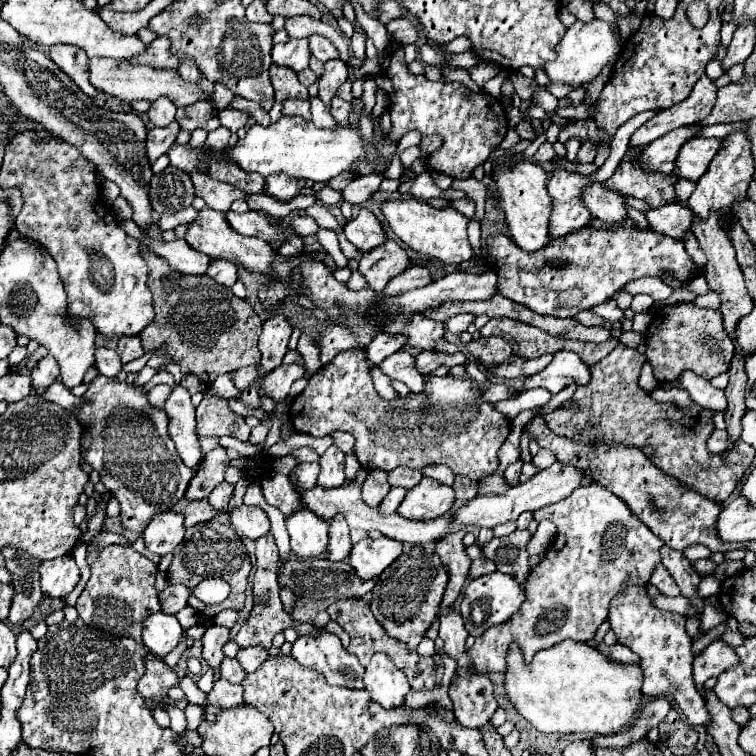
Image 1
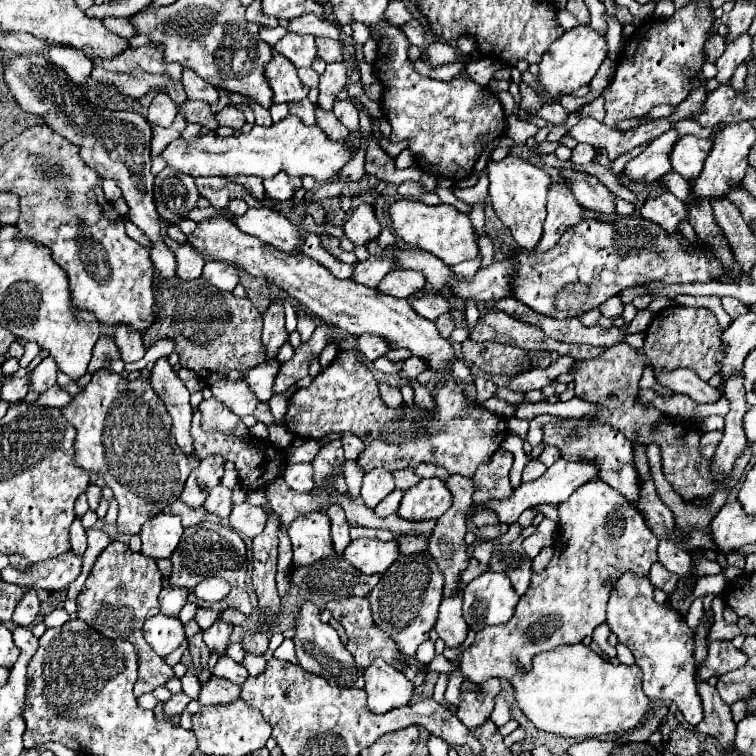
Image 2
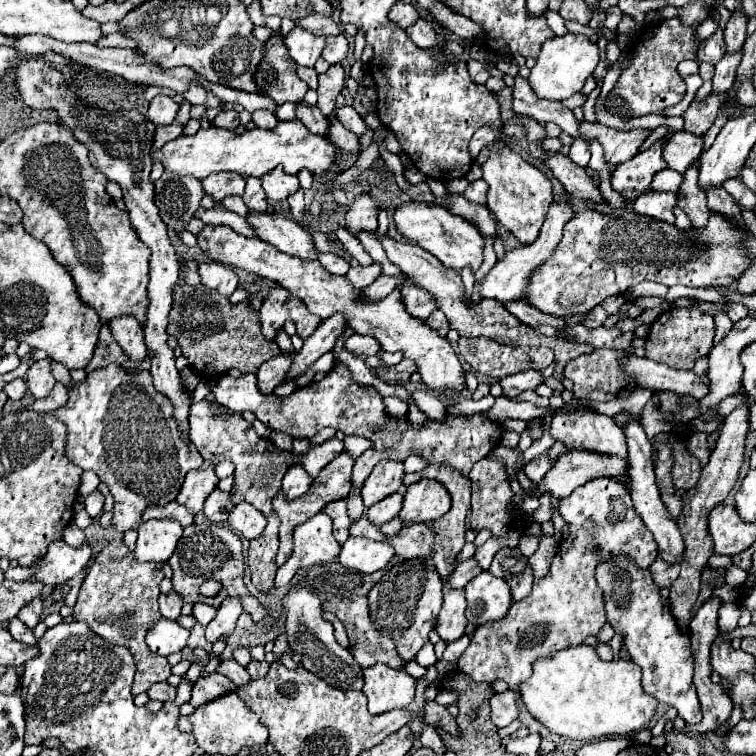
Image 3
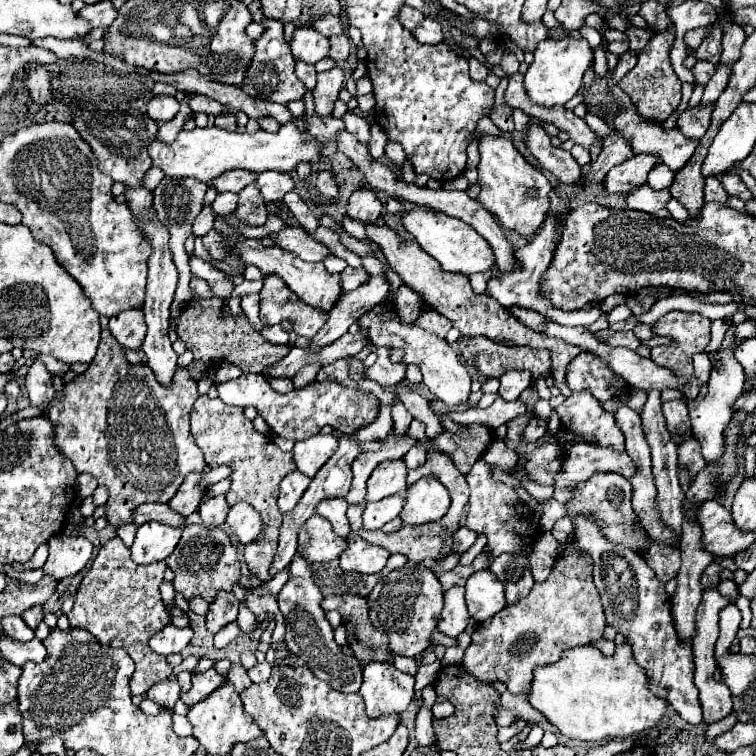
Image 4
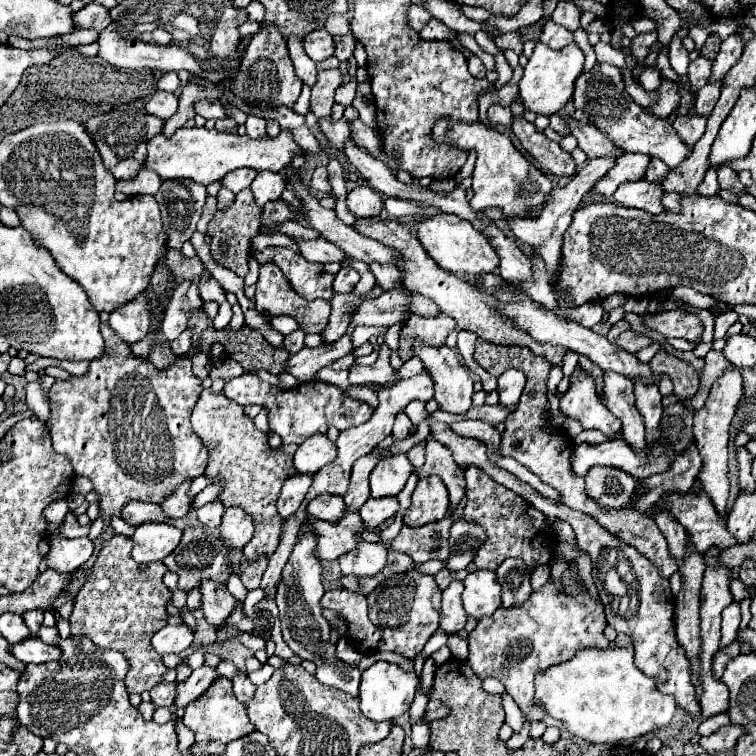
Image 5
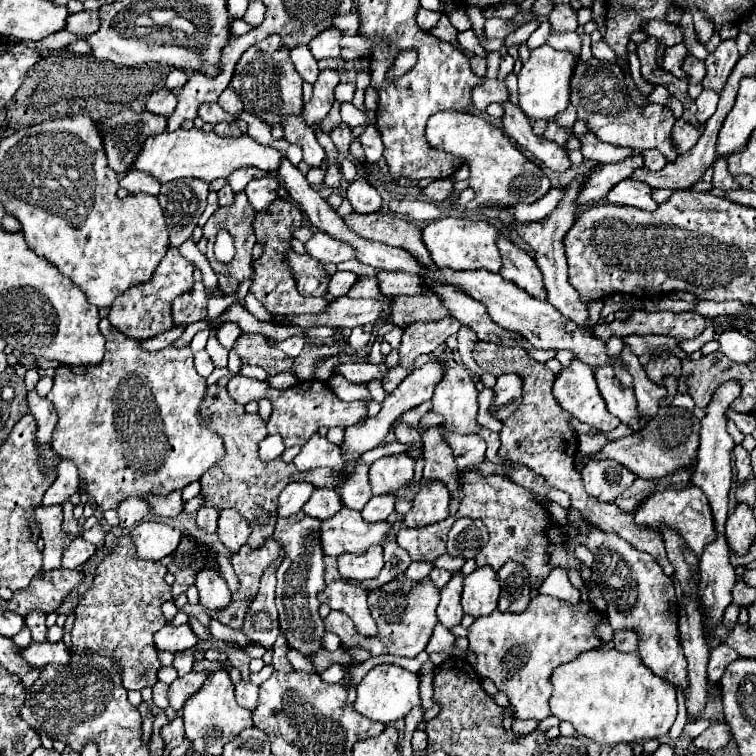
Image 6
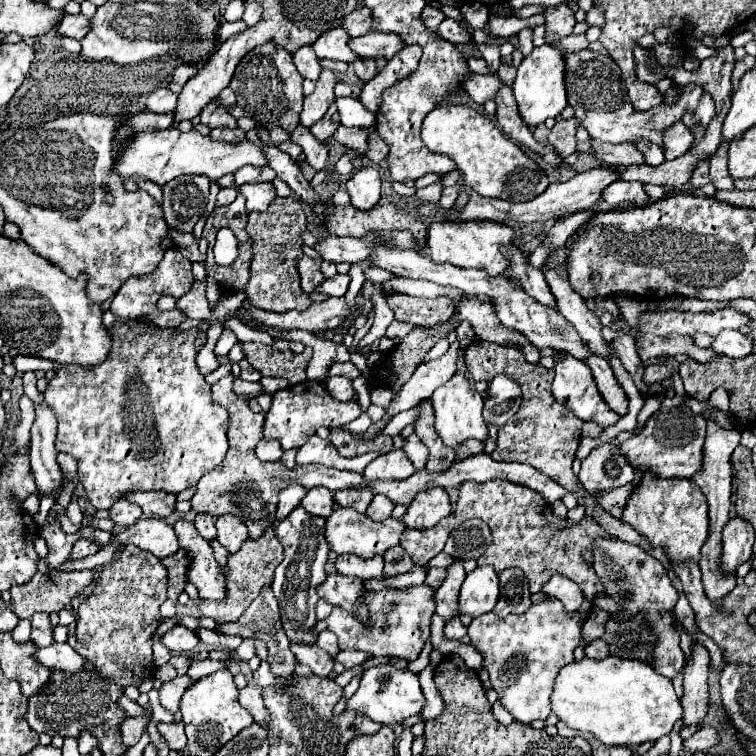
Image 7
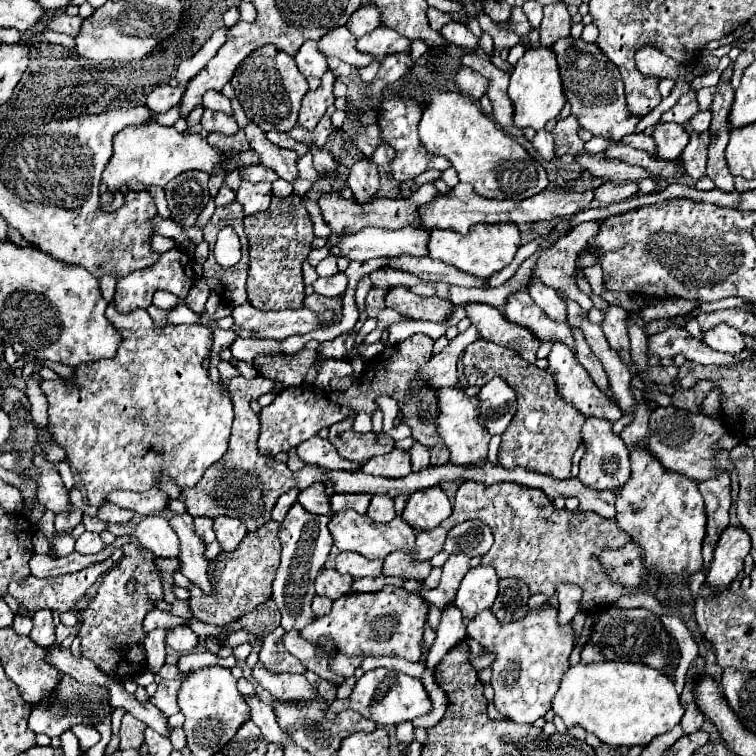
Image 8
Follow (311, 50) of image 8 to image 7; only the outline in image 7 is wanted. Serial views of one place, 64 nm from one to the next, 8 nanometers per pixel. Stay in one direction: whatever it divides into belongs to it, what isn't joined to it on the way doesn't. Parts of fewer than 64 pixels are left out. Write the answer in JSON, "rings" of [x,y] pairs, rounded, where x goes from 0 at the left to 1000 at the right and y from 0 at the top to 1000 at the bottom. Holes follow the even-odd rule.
{"rings":[[[410,58],[399,61],[399,63],[389,71],[389,85],[392,85],[394,95],[397,95],[402,103],[410,103],[410,106],[421,106],[421,101],[423,101],[423,95],[426,95],[423,79],[421,79],[421,74],[415,71],[415,66],[413,66]]]}

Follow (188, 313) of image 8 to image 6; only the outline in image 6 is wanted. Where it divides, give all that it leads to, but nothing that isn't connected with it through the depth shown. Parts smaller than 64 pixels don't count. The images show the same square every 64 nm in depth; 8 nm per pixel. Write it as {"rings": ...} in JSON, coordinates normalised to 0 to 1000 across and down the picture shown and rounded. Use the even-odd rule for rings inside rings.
{"rings":[[[222,328],[217,344],[209,349],[209,354],[204,357],[204,365],[196,373],[172,378],[164,389],[159,389],[151,397],[143,415],[148,431],[153,431],[156,437],[161,437],[175,447],[201,447],[206,442],[225,437],[230,431],[228,410],[225,410],[228,397],[254,381],[254,373],[257,373],[254,357],[257,357],[257,349],[241,341],[235,328]]]}

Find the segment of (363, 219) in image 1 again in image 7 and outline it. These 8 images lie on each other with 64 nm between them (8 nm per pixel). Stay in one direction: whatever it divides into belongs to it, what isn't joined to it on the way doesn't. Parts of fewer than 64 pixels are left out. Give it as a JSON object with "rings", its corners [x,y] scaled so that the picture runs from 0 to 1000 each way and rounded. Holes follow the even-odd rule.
{"rings":[[[481,220],[476,225],[468,225],[458,241],[458,251],[463,254],[466,272],[476,278],[487,278],[497,272],[503,265],[503,246],[505,243],[497,222]]]}

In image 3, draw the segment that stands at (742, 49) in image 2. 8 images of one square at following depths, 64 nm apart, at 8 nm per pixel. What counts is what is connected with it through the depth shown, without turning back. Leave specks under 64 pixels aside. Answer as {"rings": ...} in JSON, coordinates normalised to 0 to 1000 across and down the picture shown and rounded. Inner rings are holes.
{"rings":[[[981,69],[979,71],[958,71],[958,77],[947,85],[947,98],[942,103],[942,122],[960,122],[968,116],[971,111],[971,101],[974,101],[974,87],[981,77]]]}

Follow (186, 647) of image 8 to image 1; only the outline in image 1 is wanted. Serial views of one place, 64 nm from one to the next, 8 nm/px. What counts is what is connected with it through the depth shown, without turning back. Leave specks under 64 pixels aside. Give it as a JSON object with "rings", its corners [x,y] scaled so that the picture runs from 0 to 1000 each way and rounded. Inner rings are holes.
{"rings":[[[206,810],[190,820],[188,849],[209,870],[217,870],[222,862],[228,862],[235,854],[241,836],[243,831],[238,828],[233,815]]]}

